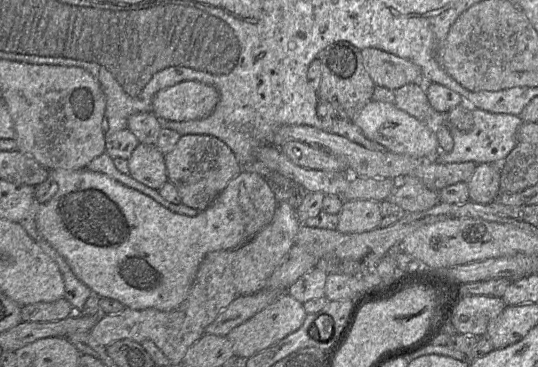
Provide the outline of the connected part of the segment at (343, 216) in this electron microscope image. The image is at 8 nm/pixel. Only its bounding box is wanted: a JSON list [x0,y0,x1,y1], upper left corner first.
[337,200,380,234]

